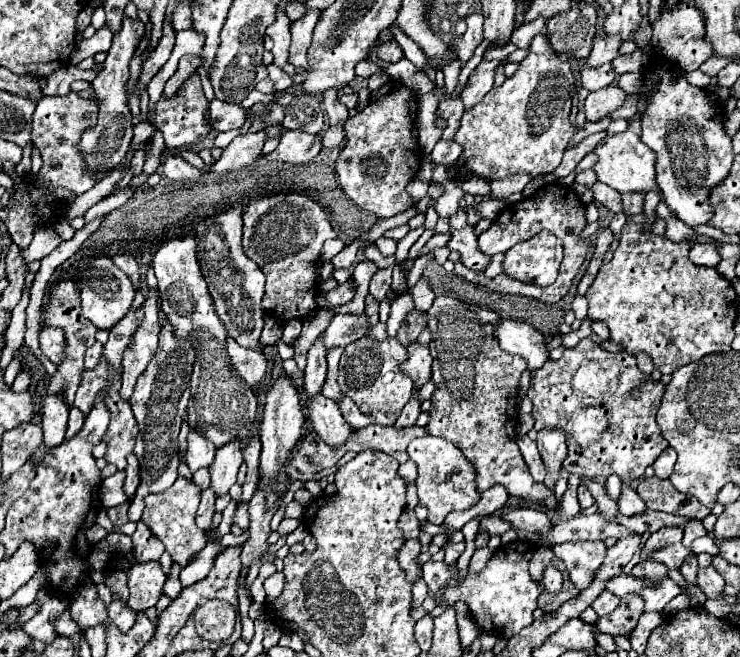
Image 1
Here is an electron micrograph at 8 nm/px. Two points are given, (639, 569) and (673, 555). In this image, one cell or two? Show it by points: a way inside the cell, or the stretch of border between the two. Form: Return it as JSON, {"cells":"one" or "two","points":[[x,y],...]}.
{"cells":"two","points":[[649,558],[661,562],[662,564],[665,564],[668,567],[668,570]]}

